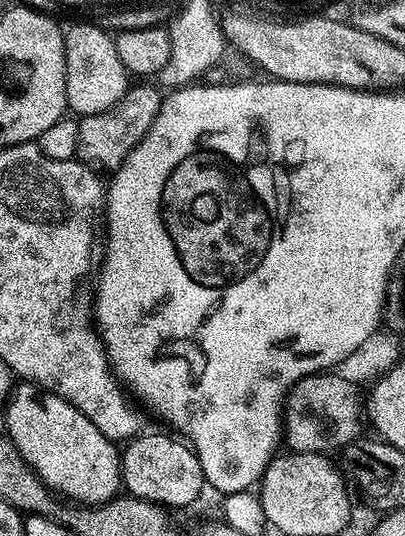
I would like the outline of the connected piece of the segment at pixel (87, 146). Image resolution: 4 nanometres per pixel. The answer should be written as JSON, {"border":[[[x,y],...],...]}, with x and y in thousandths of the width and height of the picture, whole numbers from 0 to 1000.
{"border":[[[385,157],[331,159],[319,162],[269,205],[259,205],[249,213],[202,216],[190,226],[188,299],[202,300],[222,312],[237,312],[242,317],[277,319],[286,315],[311,287],[346,263],[348,254],[368,243],[398,198],[400,179],[400,168]]]}

